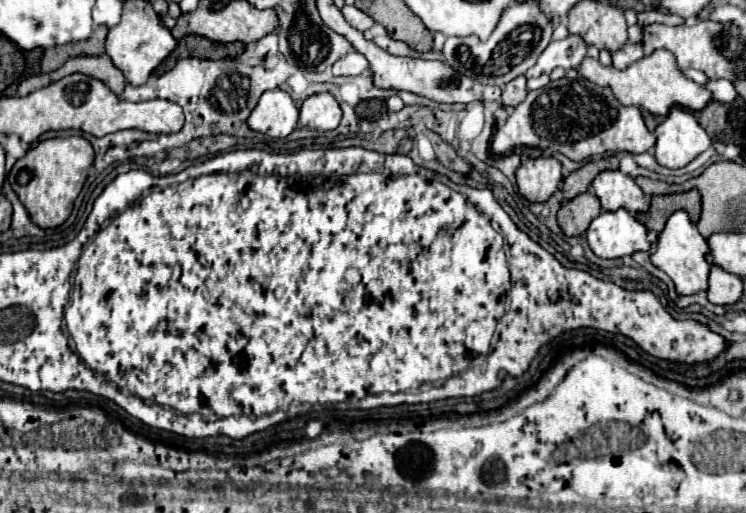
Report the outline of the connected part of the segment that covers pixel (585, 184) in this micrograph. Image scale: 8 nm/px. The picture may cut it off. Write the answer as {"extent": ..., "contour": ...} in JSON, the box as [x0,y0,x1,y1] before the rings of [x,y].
{"extent":[561,155,619,201],"contour":[[[615,155],[603,157],[603,159],[599,159],[599,161],[589,161],[589,163],[585,163],[579,171],[569,173],[569,175],[565,177],[565,181],[563,181],[563,189],[561,189],[561,191],[563,191],[563,197],[569,201],[569,199],[575,199],[577,195],[585,193],[585,191],[591,187],[593,179],[595,179],[601,171],[605,171],[605,169],[619,169],[619,159],[617,159]]]}

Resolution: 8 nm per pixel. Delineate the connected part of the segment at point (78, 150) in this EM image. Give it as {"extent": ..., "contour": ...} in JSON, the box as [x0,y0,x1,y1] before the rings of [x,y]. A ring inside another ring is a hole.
{"extent":[9,135,95,229],"contour":[[[73,135],[73,137],[57,137],[57,139],[45,139],[33,149],[21,157],[11,173],[9,183],[19,195],[21,203],[31,215],[31,221],[39,225],[41,229],[53,229],[65,223],[65,219],[71,215],[71,205],[77,199],[77,195],[83,189],[83,183],[87,179],[87,171],[93,165],[95,153],[91,143],[85,137]]]}

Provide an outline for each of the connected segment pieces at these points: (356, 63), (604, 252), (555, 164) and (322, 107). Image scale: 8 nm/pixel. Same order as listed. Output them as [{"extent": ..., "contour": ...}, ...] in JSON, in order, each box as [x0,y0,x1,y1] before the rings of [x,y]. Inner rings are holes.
[{"extent":[333,51,369,75],"contour":[[[351,51],[345,59],[339,59],[333,65],[333,75],[361,75],[367,69],[369,69],[369,61],[361,53]]]},{"extent":[585,209,649,259],"contour":[[[625,209],[603,211],[591,221],[585,233],[591,251],[601,259],[621,259],[639,251],[649,251],[647,229]]]},{"extent":[517,157,563,203],"contour":[[[555,157],[527,159],[517,169],[519,193],[531,203],[545,203],[563,181],[561,163]]]},{"extent":[299,93,341,131],"contour":[[[317,93],[305,99],[301,105],[299,123],[317,129],[317,131],[331,131],[341,121],[341,107],[331,93]]]}]

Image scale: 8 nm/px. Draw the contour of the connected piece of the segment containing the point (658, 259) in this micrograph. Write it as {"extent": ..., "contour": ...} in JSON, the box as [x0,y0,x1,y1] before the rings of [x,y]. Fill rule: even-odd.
{"extent":[651,211,711,295],"contour":[[[675,211],[669,217],[665,229],[659,233],[657,249],[651,255],[651,263],[673,279],[679,295],[693,295],[699,291],[707,291],[707,279],[711,271],[711,265],[707,263],[707,253],[709,253],[709,243],[691,223],[687,211]]]}

